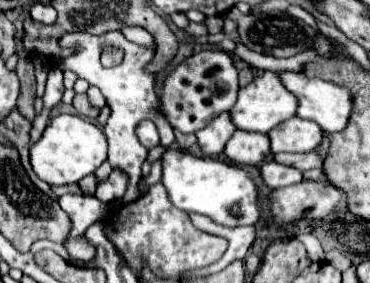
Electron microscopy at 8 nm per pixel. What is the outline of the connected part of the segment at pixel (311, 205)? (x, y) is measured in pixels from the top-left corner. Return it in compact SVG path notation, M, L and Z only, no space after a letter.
M322 173L318 181L300 181L292 187L272 191L270 209L276 223L290 223L302 217L322 219L334 213L340 199L342 193Z

